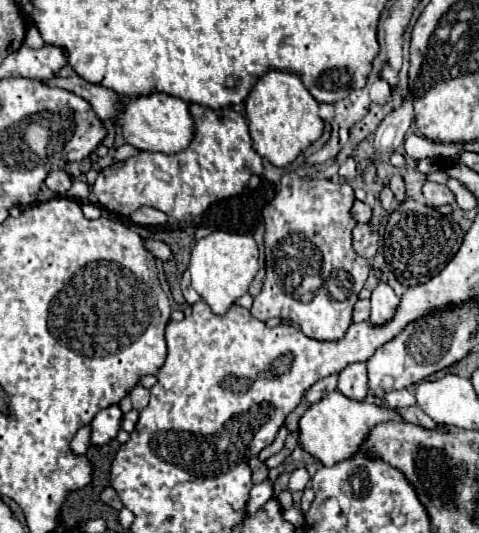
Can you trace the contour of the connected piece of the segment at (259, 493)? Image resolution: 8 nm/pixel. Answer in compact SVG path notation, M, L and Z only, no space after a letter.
M261 482L261 484L253 486L251 494L249 494L249 500L245 504L247 516L253 516L271 498L273 498L273 484L271 482Z

